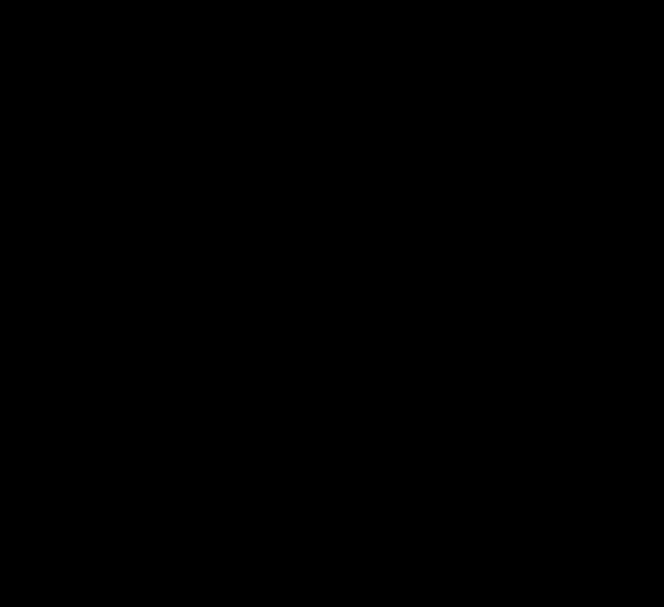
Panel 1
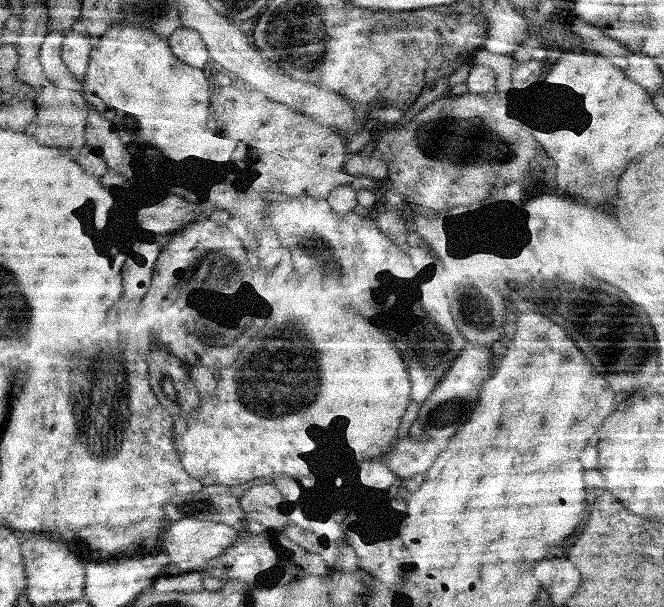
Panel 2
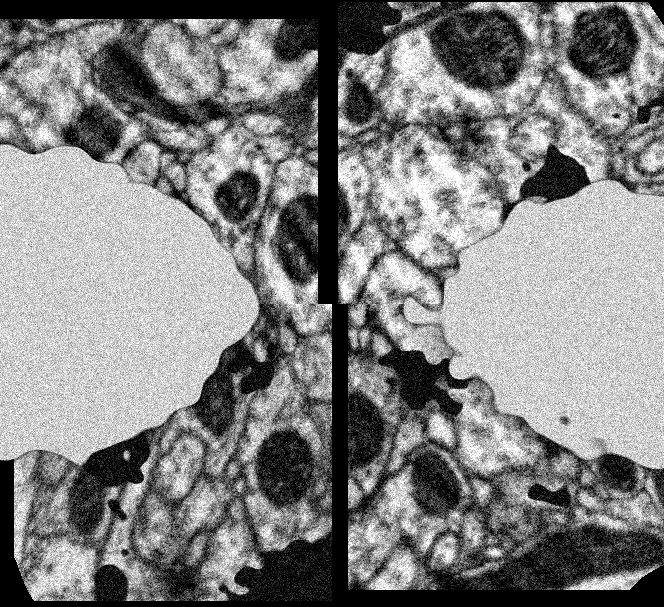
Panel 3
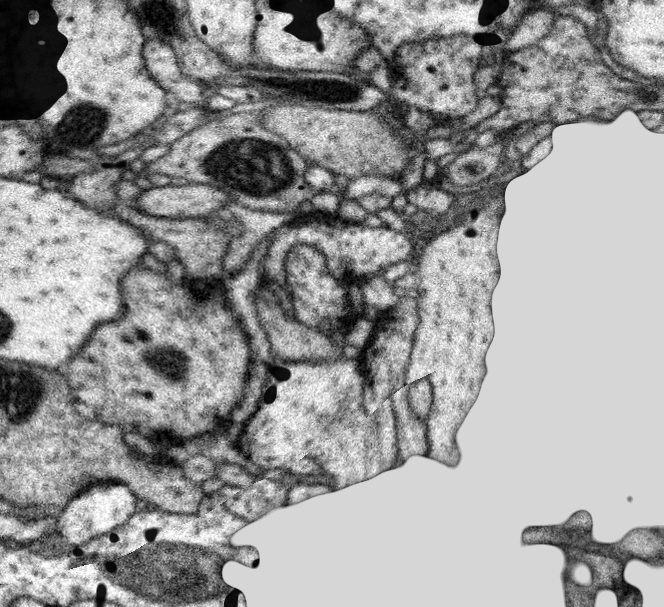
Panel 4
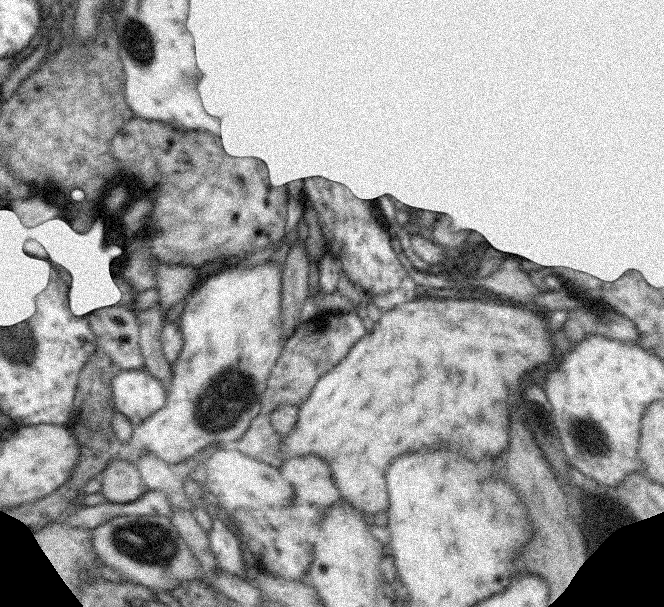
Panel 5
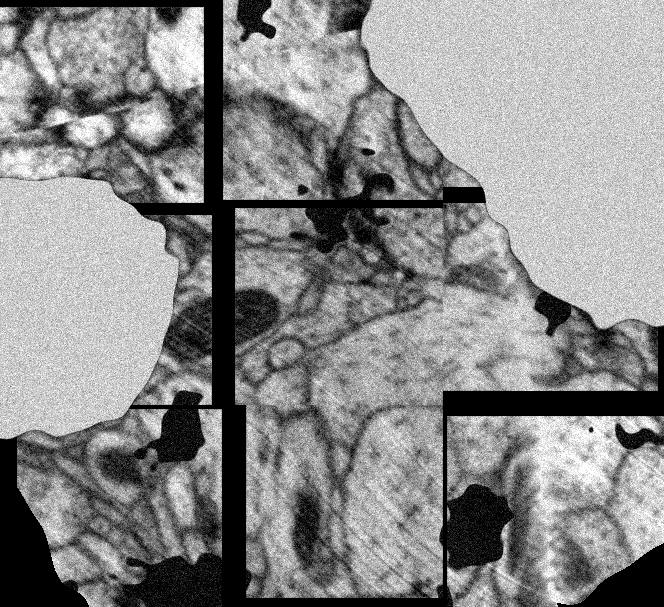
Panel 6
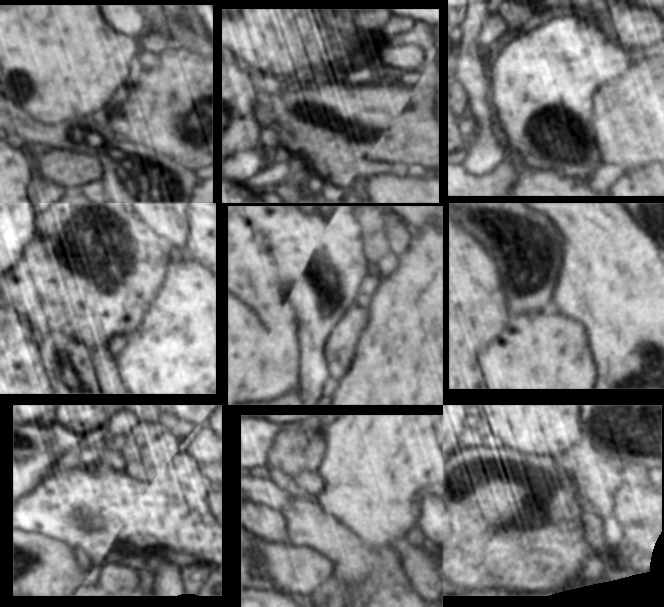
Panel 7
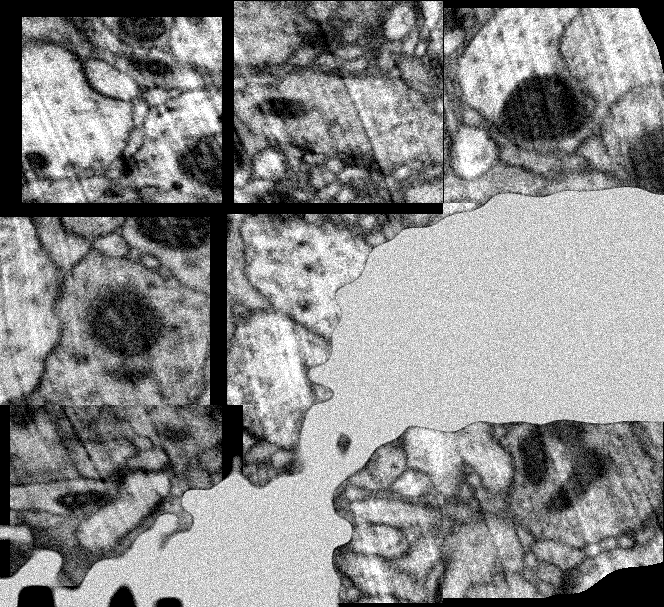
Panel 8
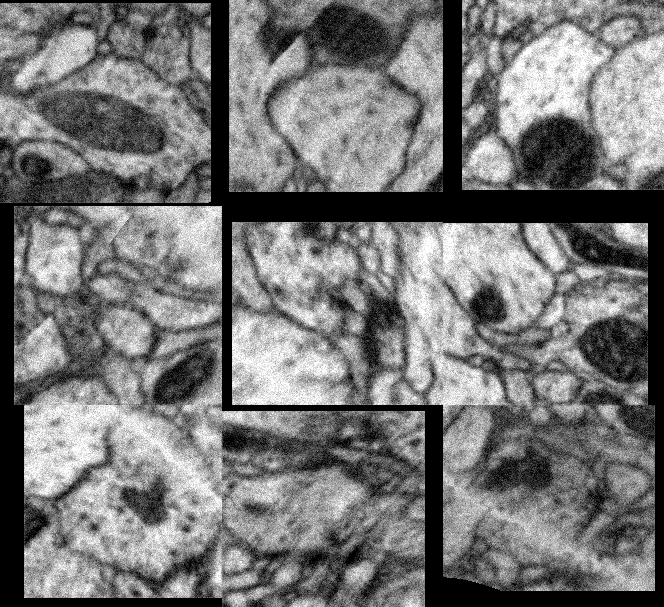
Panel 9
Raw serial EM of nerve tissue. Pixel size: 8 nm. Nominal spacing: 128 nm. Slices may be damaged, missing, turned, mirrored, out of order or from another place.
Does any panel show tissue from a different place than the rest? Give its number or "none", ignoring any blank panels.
3

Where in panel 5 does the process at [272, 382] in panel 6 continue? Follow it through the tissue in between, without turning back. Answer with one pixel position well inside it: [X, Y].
[306, 474]

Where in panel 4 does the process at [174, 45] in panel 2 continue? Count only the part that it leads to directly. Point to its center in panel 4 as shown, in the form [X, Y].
[161, 62]

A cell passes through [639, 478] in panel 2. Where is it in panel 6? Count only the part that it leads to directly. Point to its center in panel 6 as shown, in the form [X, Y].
[426, 507]

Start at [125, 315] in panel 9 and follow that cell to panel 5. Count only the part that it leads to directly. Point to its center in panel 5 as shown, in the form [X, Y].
[231, 348]

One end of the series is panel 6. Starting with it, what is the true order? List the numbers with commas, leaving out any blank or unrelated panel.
6, 5, 4, 9, 8, 7, 2

